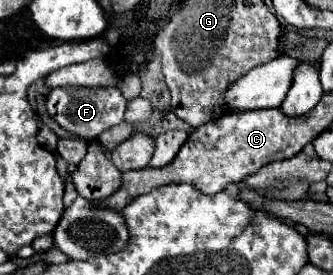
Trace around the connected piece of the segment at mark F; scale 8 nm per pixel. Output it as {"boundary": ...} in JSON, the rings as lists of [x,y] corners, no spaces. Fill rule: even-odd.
{"boundary":[[[56,87],[50,91],[46,107],[50,117],[72,135],[96,139],[102,131],[118,125],[124,119],[126,99],[118,87]]]}

